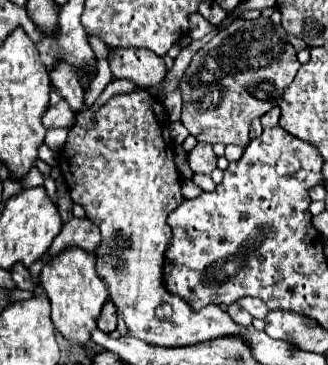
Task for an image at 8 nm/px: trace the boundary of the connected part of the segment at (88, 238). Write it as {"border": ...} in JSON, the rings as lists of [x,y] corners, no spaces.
{"border":[[[73,218],[67,224],[63,224],[61,232],[53,240],[53,244],[51,244],[47,254],[55,256],[63,248],[67,248],[67,246],[77,246],[77,248],[83,248],[83,250],[95,254],[99,244],[101,244],[99,228],[91,220],[87,220],[87,218]]]}

